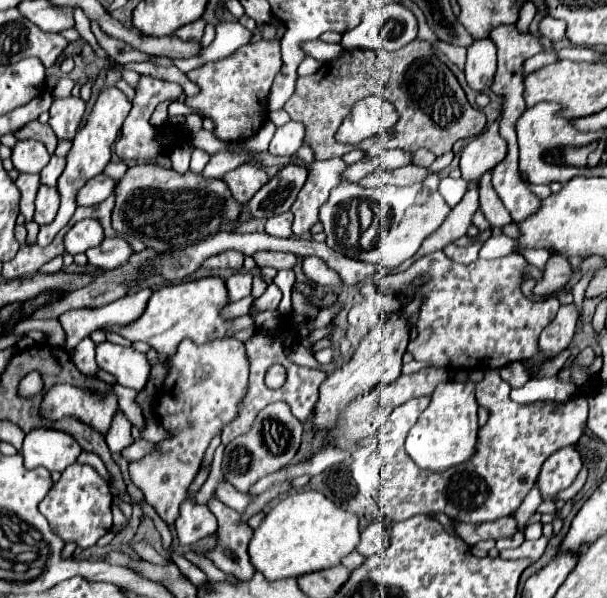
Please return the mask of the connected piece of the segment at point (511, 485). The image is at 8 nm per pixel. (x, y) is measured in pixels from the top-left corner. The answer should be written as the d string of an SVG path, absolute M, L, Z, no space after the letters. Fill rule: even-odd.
M487 370L485 378L477 382L477 402L489 410L489 420L487 424L479 430L479 444L477 452L471 460L465 464L453 466L445 472L423 472L415 466L415 462L407 456L405 452L405 438L411 426L417 422L419 414L429 406L431 396L423 396L423 400L407 400L407 404L401 404L395 408L387 420L387 424L379 430L379 456L383 458L383 468L381 468L381 488L379 488L379 512L391 520L407 520L415 514L431 514L431 512L443 512L455 522L471 522L471 524L481 524L489 520L499 520L505 516L515 514L515 510L521 506L529 490L533 488L537 474L541 470L541 464L559 448L567 444L575 444L583 428L587 426L587 398L575 398L569 400L561 408L553 406L543 406L543 408L533 408L533 406L521 406L509 400L509 384L499 376L499 370Z

